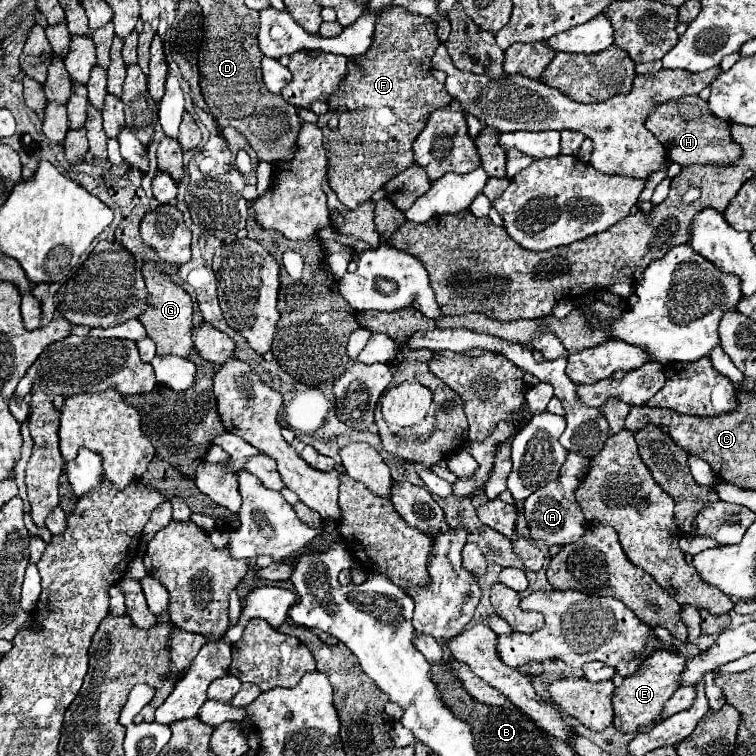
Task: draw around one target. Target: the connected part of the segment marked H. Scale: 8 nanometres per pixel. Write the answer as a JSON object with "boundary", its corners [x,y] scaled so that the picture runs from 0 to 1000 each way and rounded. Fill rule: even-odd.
{"boundary":[[[899,128],[881,134],[865,144],[854,157],[857,173],[862,173],[884,197],[886,213],[907,221],[918,216],[974,216],[981,205],[981,194],[966,184],[966,163],[939,152],[937,136],[921,128]]]}

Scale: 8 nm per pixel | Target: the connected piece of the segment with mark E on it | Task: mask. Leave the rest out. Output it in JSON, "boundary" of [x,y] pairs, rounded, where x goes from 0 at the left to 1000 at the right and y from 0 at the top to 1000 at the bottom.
{"boundary":[[[865,861],[862,869],[854,872],[854,877],[847,882],[847,888],[836,896],[828,896],[825,903],[812,914],[812,962],[823,970],[841,970],[870,956],[876,948],[876,935],[881,933],[886,919],[899,909],[899,893],[907,885],[907,874],[910,869],[899,861]]]}

